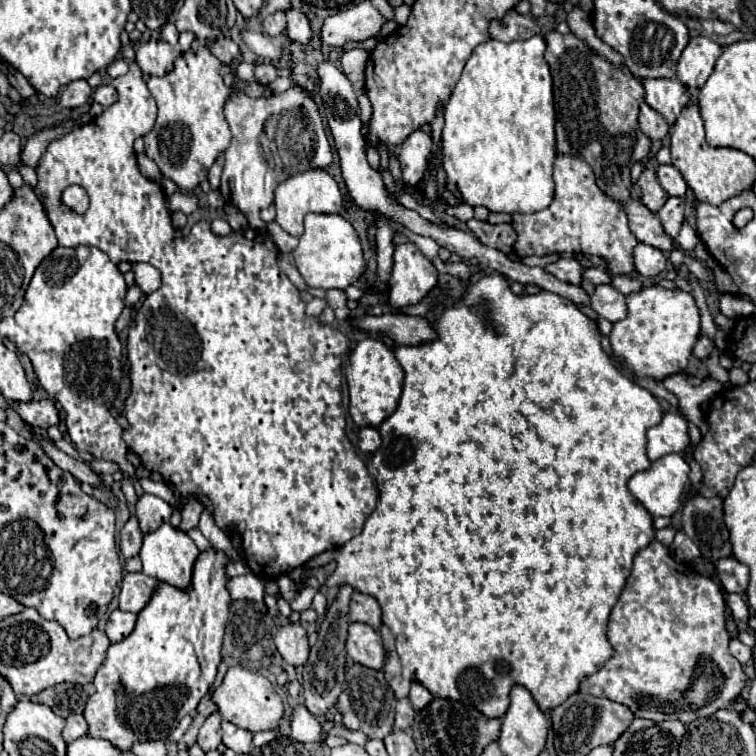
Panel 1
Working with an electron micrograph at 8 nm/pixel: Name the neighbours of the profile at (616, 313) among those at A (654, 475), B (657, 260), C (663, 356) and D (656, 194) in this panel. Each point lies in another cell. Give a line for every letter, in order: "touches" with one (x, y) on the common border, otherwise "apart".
A: apart
B: apart
C: touches (627, 311)
D: apart

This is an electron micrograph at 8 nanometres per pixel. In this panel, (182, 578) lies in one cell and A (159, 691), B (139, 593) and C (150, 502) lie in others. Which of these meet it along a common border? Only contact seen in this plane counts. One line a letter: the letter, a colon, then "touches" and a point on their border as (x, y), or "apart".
A: touches (190, 579)
B: touches (150, 575)
C: touches (157, 526)

